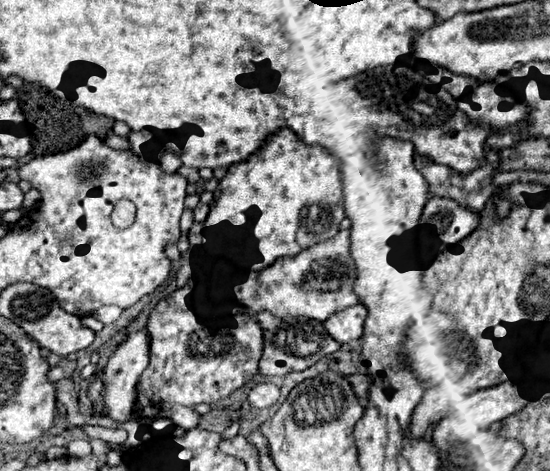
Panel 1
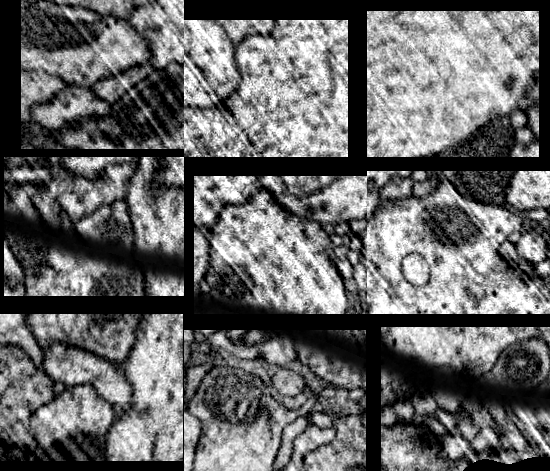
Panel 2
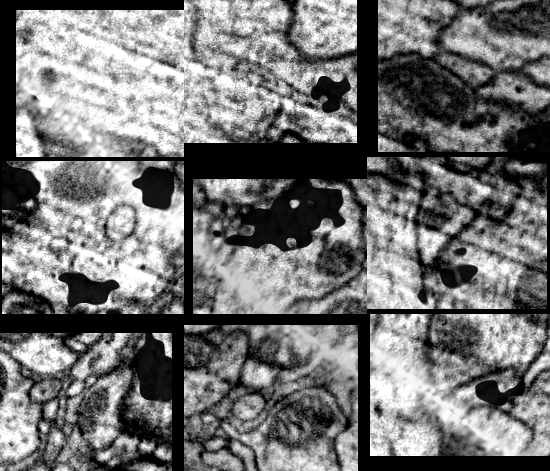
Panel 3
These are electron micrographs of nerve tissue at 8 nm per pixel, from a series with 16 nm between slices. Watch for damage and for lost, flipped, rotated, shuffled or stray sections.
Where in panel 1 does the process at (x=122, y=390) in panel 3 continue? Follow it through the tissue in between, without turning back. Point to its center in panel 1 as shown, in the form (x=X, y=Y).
(x=128, y=359)

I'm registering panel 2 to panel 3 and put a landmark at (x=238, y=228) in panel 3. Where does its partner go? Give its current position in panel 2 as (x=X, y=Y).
(x=333, y=245)

